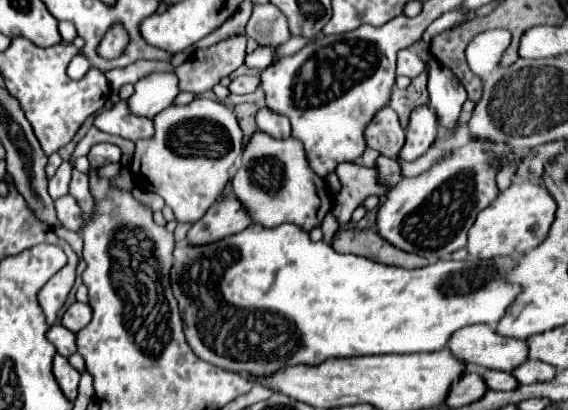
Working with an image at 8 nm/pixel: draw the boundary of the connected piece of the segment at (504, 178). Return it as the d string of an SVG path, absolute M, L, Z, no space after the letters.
M516 159L516 161L512 161L512 165L504 165L504 169L498 173L498 188L500 191L504 191L504 189L508 189L510 187L510 183L512 183L512 177L514 177L514 167L520 163L520 159Z

